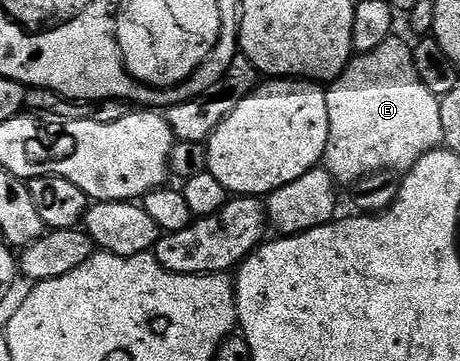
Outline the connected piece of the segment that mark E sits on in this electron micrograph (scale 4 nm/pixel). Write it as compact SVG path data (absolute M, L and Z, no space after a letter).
M390 39L383 42L379 47L375 47L375 51L370 53L362 53L354 56L346 65L341 74L337 76L337 80L332 82L325 89L325 98L327 99L327 119L329 120L329 138L327 139L327 147L325 148L325 156L323 158L324 168L329 170L329 174L339 183L355 183L360 177L366 173L379 173L382 171L393 171L393 168L408 170L409 166L415 164L423 154L429 149L438 148L443 141L443 123L441 122L441 102L439 97L428 90L420 81L419 75L416 73L415 63L413 62L413 50L410 42L405 39Z

